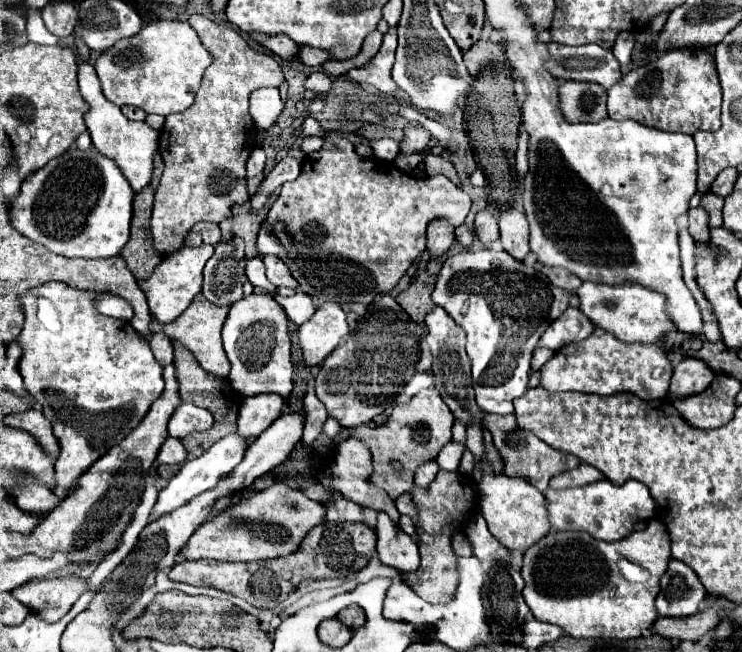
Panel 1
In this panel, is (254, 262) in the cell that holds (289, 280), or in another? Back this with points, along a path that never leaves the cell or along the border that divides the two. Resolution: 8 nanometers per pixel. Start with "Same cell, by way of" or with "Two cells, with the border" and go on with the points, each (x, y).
Two cells, with the border (262, 256), (266, 267), (267, 279), (273, 285), (275, 285), (276, 288)

